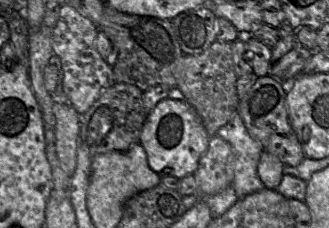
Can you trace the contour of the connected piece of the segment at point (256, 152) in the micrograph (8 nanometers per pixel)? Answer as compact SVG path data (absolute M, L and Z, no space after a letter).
M238 112L218 130L217 136L226 140L234 152L235 169L231 186L234 188L237 198L242 199L264 189L265 185L257 172L264 148L249 134Z

